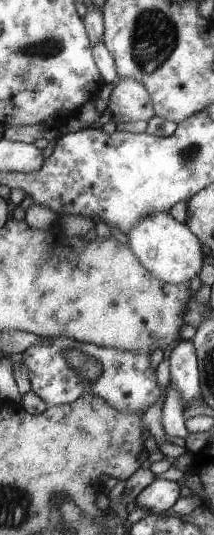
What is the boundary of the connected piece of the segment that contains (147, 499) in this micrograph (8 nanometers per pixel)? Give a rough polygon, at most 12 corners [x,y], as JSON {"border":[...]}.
{"border":[[154,479],[136,498],[147,514],[166,513],[181,497],[178,481]]}

